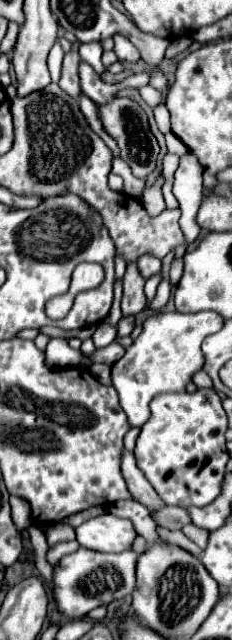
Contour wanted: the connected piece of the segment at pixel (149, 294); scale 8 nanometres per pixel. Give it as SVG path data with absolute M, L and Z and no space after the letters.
M158 273L152 276L150 279L148 279L148 281L146 281L144 286L144 293L145 296L147 297L147 305L145 305L144 311L149 309L150 302L153 300L156 294L157 287L161 282L161 280L162 280L162 274Z

